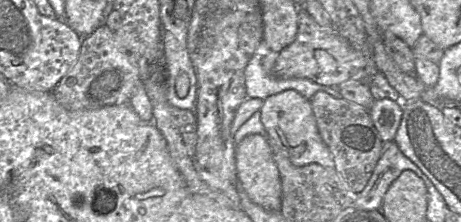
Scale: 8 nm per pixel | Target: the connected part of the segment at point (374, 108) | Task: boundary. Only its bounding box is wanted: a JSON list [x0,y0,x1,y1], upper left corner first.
[369,98,403,141]

